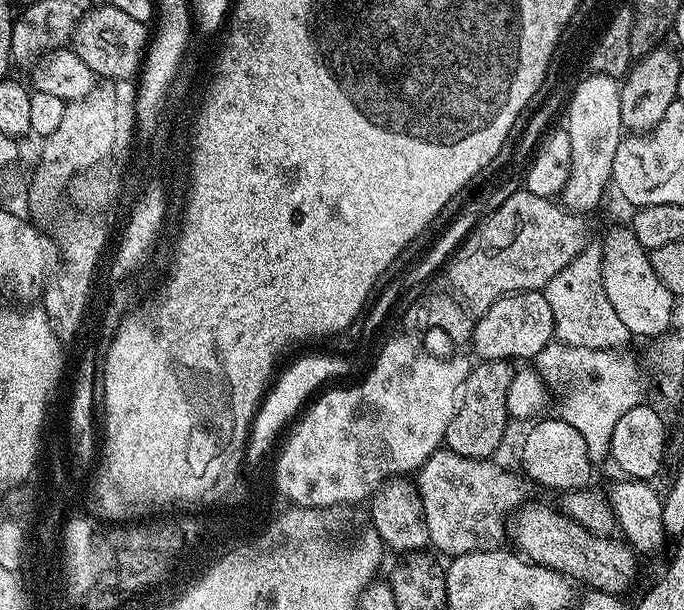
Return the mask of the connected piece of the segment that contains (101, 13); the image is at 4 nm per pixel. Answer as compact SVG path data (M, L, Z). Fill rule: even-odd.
M104 2L101 8L98 6L88 12L76 27L74 51L97 77L119 82L118 80L128 80L132 76L132 80L141 69L149 39L150 32L145 24L130 18L130 14L118 10L112 3Z

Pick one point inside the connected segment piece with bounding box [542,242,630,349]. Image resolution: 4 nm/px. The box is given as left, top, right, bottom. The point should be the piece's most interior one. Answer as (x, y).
(583, 318)

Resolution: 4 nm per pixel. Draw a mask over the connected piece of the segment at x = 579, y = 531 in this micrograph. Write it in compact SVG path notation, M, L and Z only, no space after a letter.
M534 504L532 506L525 505L520 511L517 511L514 516L514 524L516 520L516 544L515 547L518 549L519 555L521 557L527 558L531 563L534 564L542 564L545 568L552 568L556 572L563 572L565 577L571 578L573 581L581 580L584 584L589 584L587 587L589 589L598 591L598 592L606 592L609 594L621 594L620 592L624 592L628 587L631 586L632 583L636 580L636 559L638 559L637 553L633 551L632 546L625 542L620 538L613 538L611 536L599 536L598 533L594 533L589 528L584 528L578 521L572 520L570 517L564 515L564 513L560 510L555 510L555 512L546 508L542 504Z

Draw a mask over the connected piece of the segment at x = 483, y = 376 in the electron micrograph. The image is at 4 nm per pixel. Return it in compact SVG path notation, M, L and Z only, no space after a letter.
M483 360L477 365L464 379L456 413L454 418L450 418L450 426L446 426L444 444L454 454L462 454L475 460L487 460L495 457L495 452L504 440L504 431L510 424L506 402L514 368L507 360Z

